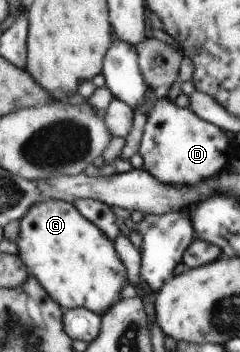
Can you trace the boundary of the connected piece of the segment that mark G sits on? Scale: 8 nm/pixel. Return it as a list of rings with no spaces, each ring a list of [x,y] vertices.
[[[45,199],[29,207],[19,219],[17,253],[28,275],[35,277],[48,295],[63,310],[83,308],[102,315],[119,301],[119,289],[125,281],[125,267],[109,241],[73,204]]]

